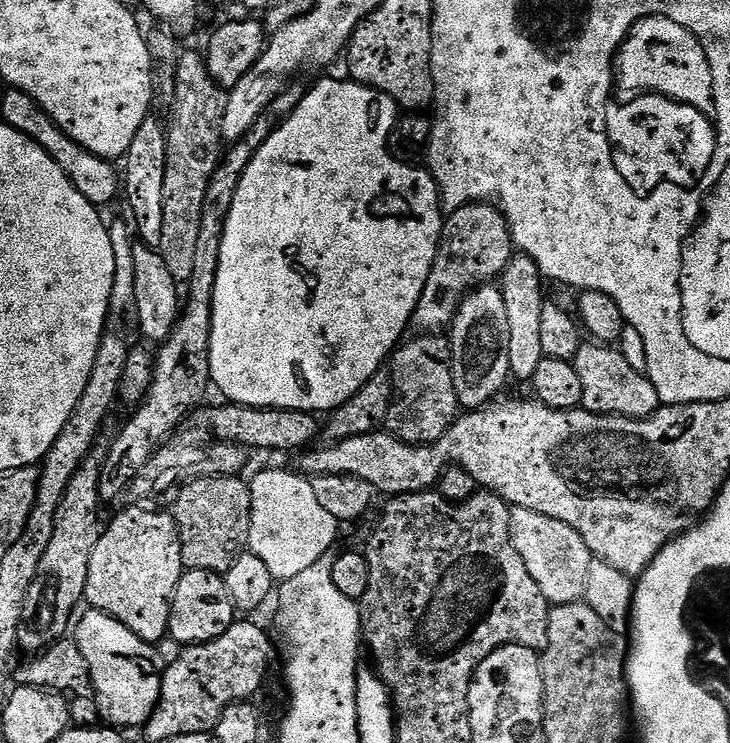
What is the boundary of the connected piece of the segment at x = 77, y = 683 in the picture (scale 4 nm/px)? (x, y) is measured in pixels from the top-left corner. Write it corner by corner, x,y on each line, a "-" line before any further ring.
75,639
57,640
55,644
33,655
29,660
32,660
29,664
15,669
14,680
17,685
42,688
63,696
68,702
68,711
73,725
92,726
101,719
102,704
97,697
96,688
92,685
86,658
82,658
82,650
76,645

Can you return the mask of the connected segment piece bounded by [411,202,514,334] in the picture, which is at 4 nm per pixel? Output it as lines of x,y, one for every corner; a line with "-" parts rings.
492,202
467,204
444,216
444,229
440,231
440,245
436,247
436,257
430,270
430,278
426,278
426,286
422,290
422,298
412,315
411,327
420,334
436,334
447,329
456,317
461,300
474,288
479,288
495,281
508,263
512,261
514,245
508,233
508,223
500,213
499,207

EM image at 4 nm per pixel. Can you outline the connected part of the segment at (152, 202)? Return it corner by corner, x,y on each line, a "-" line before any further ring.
154,116
144,119
134,134
130,150
124,157
125,168
122,168
122,194
126,196
128,208
132,214
139,241
148,248
157,249
161,241
161,229
164,212
162,212
162,195
164,172
167,162
167,131

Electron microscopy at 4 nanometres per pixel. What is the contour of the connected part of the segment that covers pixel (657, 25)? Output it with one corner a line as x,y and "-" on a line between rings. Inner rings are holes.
666,20
634,22
628,28
622,45
632,48
632,81
627,91
634,94
650,94
654,88
664,91
672,98
672,104
690,110
710,110
710,76
706,70
704,54
690,34
-
696,74
696,80
692,75

